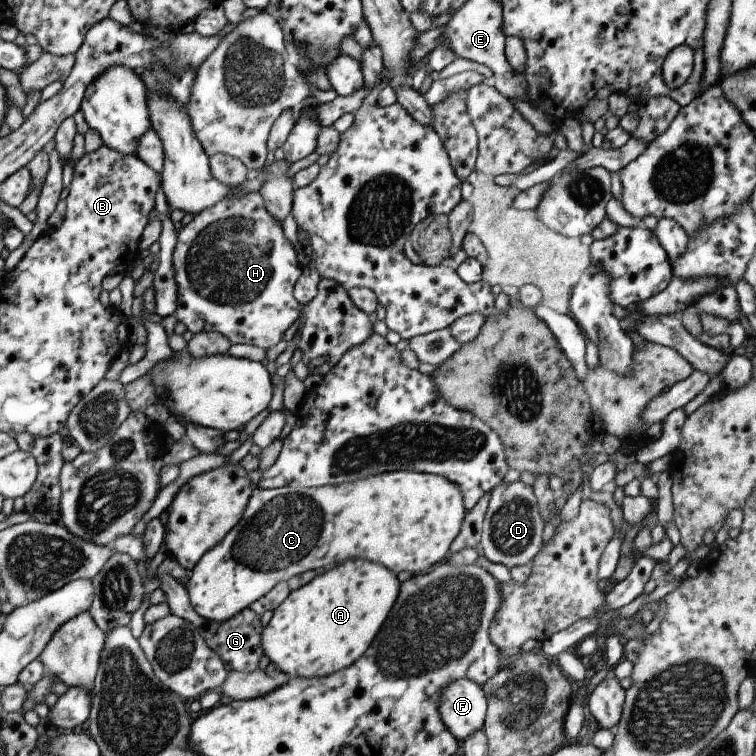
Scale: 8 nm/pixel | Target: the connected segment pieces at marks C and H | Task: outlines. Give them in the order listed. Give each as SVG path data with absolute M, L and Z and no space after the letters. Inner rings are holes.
M409 471L376 474L353 482L320 487L298 487L296 489L282 490L264 489L255 486L249 500L244 506L244 511L239 522L237 522L215 546L212 546L201 558L198 558L195 566L189 571L185 589L192 609L201 616L201 618L220 623L231 618L244 608L248 608L252 602L255 602L266 592L269 592L278 582L287 582L292 576L303 574L303 572L307 572L307 570L321 570L321 568L327 570L327 568L333 568L335 564L339 564L339 562L343 562L343 560L349 560L349 558L365 558L365 560L371 560L371 562L375 562L375 564L385 566L385 568L391 570L393 574L399 574L399 572L411 572L411 574L413 574L413 572L425 573L429 566L432 568L438 562L445 560L444 556L447 554L449 545L461 526L465 511L462 505L462 494L452 482L449 482L446 478L439 475L428 475Z
M258 191L223 197L198 212L193 220L176 231L171 258L178 300L173 315L193 334L199 331L218 332L231 345L245 343L266 351L290 335L297 318L305 310L291 293L301 274L293 244L285 239L281 223L265 210Z

